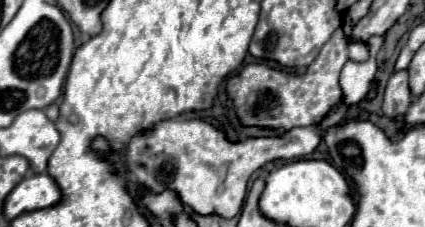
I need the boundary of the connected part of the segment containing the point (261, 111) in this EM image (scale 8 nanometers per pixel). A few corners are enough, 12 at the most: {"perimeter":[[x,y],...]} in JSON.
{"perimeter":[[337,28],[303,74],[247,64],[227,80],[241,126],[319,124],[369,48]]}

